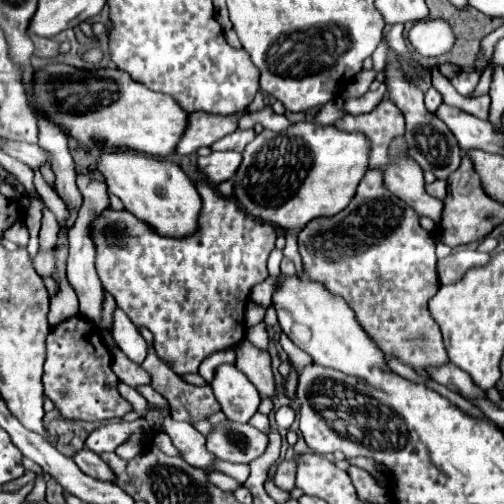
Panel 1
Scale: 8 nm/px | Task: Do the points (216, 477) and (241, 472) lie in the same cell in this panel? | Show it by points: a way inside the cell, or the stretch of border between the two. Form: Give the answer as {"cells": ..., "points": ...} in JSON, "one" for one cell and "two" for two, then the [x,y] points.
{"cells":"two","points":[[215,472],[222,472],[223,474],[226,474],[227,476],[234,478],[241,485]]}

